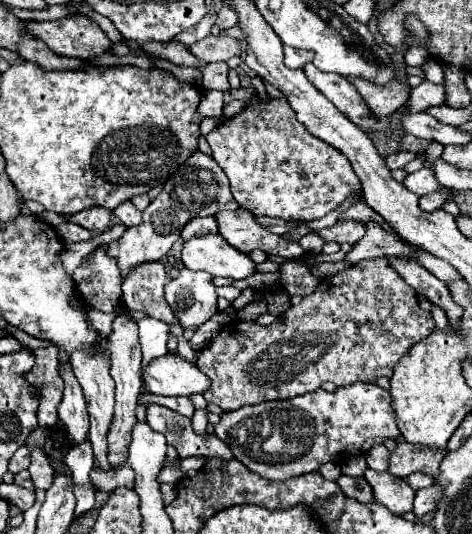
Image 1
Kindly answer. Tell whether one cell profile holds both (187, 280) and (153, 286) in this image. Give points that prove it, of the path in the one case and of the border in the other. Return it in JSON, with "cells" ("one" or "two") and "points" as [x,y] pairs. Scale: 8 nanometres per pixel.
{"cells":"two","points":[[168,279],[167,284],[165,284],[165,298],[167,304],[170,306],[171,312],[175,315],[175,320],[179,321],[179,325]]}

